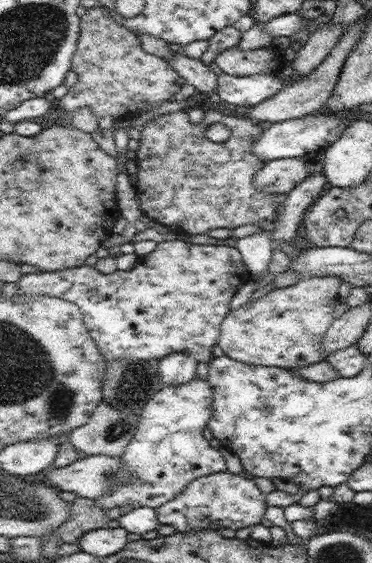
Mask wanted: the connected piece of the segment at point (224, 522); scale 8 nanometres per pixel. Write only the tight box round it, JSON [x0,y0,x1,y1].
[156,472,266,532]

